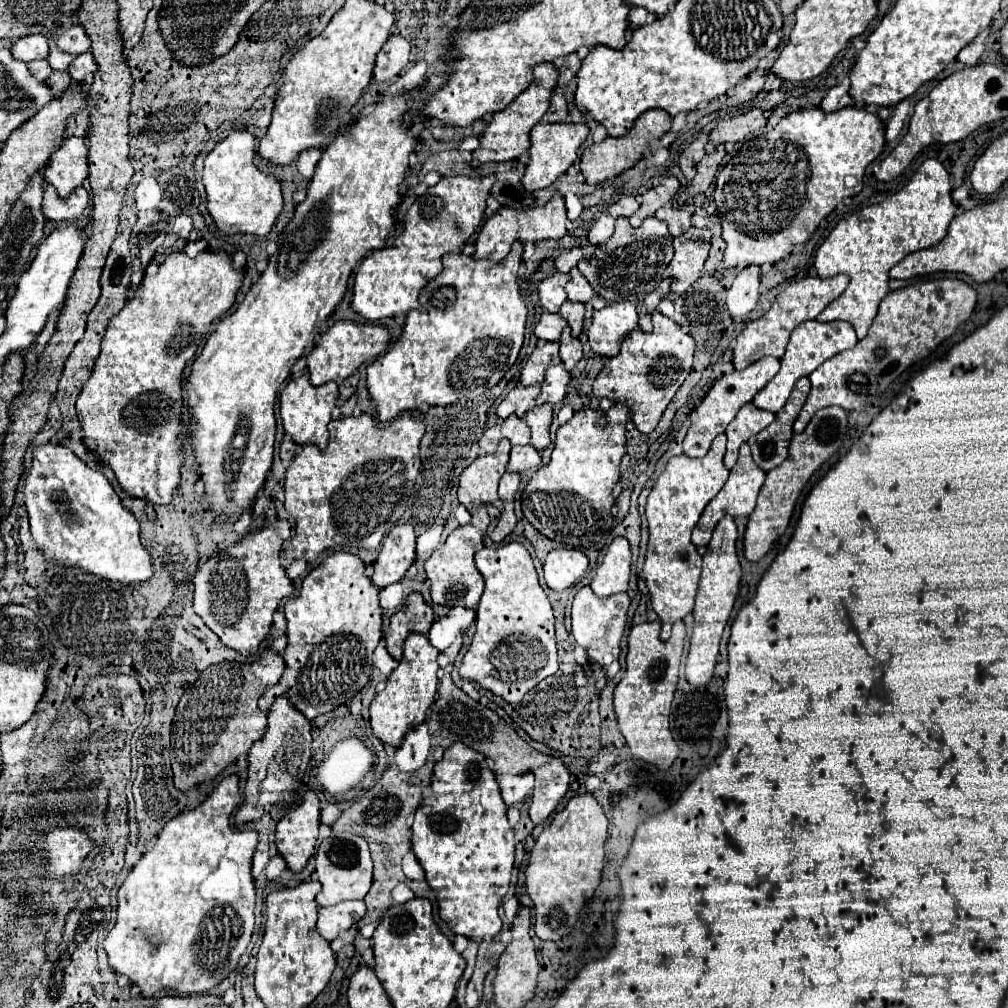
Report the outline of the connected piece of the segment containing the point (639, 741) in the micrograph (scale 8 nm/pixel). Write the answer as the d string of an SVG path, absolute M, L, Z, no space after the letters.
M678 620L672 626L672 636L668 642L662 642L658 634L660 622L644 622L630 630L626 656L628 666L624 678L614 690L614 712L618 718L618 728L626 738L632 756L644 762L652 762L660 770L668 770L678 756L678 744L670 734L668 714L678 682L678 668L686 632L682 620Z

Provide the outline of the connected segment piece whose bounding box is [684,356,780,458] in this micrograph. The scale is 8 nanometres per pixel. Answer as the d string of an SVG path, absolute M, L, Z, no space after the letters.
M764 356L758 362L750 364L746 370L740 372L732 372L732 374L724 374L720 380L714 382L714 386L710 388L710 392L706 394L706 398L702 400L702 404L696 408L696 422L692 422L692 426L688 428L688 434L684 438L684 454L690 458L702 458L708 450L712 440L722 434L726 430L726 426L734 420L736 412L748 404L754 394L758 390L762 390L762 386L766 386L768 380L774 378L774 374L778 374L780 370L780 360L774 356Z

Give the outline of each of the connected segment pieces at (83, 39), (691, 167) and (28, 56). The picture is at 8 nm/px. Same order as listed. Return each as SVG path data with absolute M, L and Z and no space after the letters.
M80 24L70 26L62 36L56 38L56 44L60 50L64 50L72 56L78 56L78 54L84 54L90 50L90 38Z
M702 134L702 136L696 138L692 144L688 144L686 150L680 154L678 164L680 164L680 168L682 168L682 172L684 172L684 176L686 176L688 180L694 178L694 174L696 174L696 164L698 164L698 162L702 160L702 156L706 154L706 152L704 152L706 142L708 142L708 134Z
M44 34L24 36L24 38L16 40L10 50L12 50L14 58L18 58L22 62L30 62L30 60L36 60L36 58L48 58L50 38L44 36Z

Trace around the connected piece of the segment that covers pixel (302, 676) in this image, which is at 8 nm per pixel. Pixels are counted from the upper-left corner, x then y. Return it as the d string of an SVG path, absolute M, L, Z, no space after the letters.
M336 550L320 566L316 566L302 582L302 590L296 598L290 598L284 606L288 620L288 646L284 650L286 670L282 678L268 688L258 700L262 712L268 712L272 702L280 694L288 694L290 702L308 718L314 720L318 714L330 712L340 704L352 700L372 678L372 652L382 638L382 608L380 608L380 588L366 576L366 564L352 552Z

